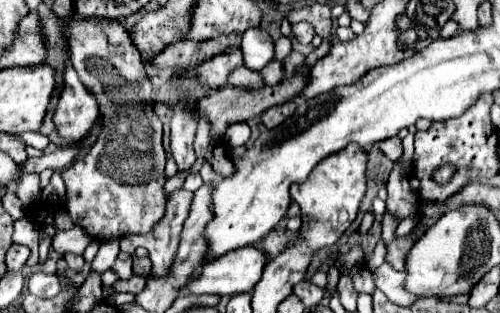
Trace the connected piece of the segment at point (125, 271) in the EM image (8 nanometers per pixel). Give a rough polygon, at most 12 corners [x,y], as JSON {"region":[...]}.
{"region":[[134,259],[120,261],[110,267],[120,279],[130,279],[134,275]]}

